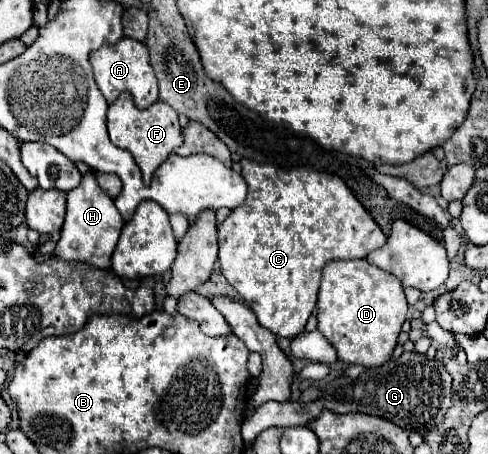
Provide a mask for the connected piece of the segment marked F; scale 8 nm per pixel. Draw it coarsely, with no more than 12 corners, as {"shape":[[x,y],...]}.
{"shape":[[130,93],[108,107],[110,141],[132,153],[144,183],[182,145],[178,113],[138,109]]}

